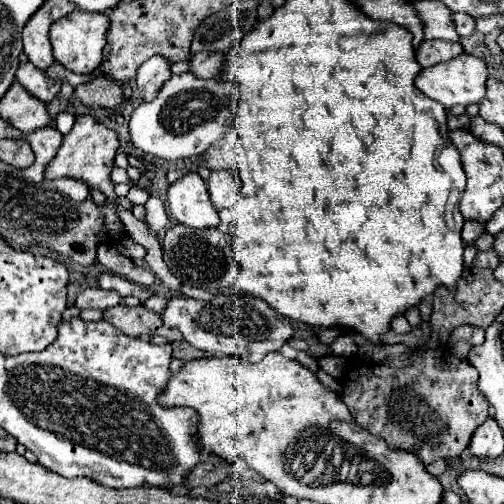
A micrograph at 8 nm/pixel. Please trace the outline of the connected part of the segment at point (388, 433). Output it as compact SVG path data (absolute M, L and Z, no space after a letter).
M446 346L416 350L410 356L408 366L402 368L392 368L386 362L352 366L346 372L340 398L366 432L382 438L390 448L412 452L424 464L430 464L434 458L460 458L460 454L470 444L474 430L490 416L488 402L484 396L480 396L480 392L476 392L476 368L472 364L464 364Z

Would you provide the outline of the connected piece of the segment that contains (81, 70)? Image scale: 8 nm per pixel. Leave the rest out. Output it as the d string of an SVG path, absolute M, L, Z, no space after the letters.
M74 10L66 18L56 20L50 26L50 44L52 44L52 54L58 64L62 64L66 70L74 74L90 74L98 68L102 48L104 48L104 34L108 30L108 18L100 12L84 12L84 10Z

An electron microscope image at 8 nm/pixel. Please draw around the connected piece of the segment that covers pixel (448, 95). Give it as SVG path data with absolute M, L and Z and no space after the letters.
M464 52L464 54L456 56L450 62L436 64L436 68L424 68L420 72L420 76L416 76L416 86L426 96L430 96L432 100L444 104L446 108L452 108L456 104L470 106L470 104L480 104L480 100L484 98L484 94L486 94L486 78L488 78L486 62L482 58L470 56L470 54Z

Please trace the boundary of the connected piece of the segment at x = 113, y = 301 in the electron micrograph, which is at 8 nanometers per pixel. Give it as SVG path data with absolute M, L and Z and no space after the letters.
M90 288L84 290L82 294L78 294L74 306L84 310L84 308L92 308L92 310L106 310L120 304L120 296L118 292L112 290L102 290L102 288Z

